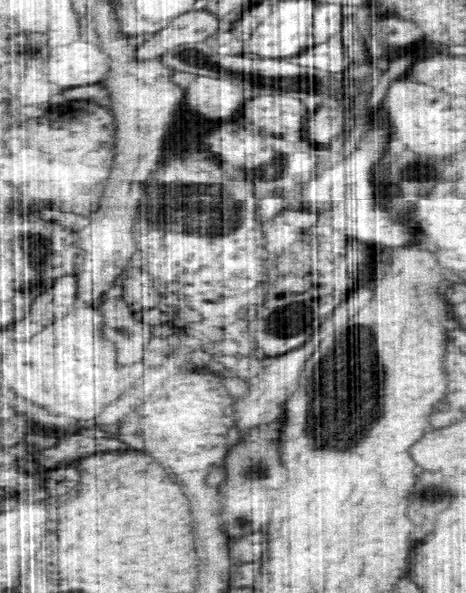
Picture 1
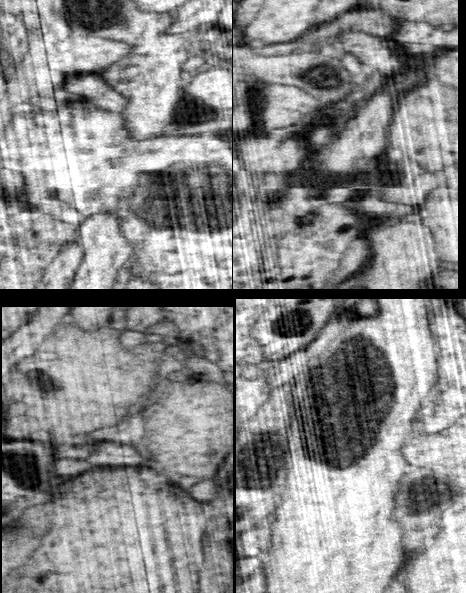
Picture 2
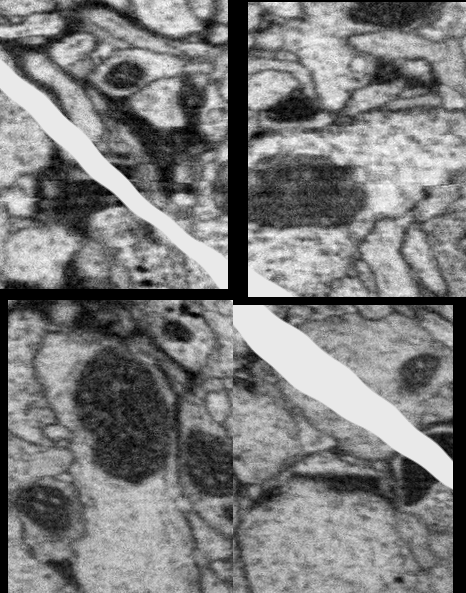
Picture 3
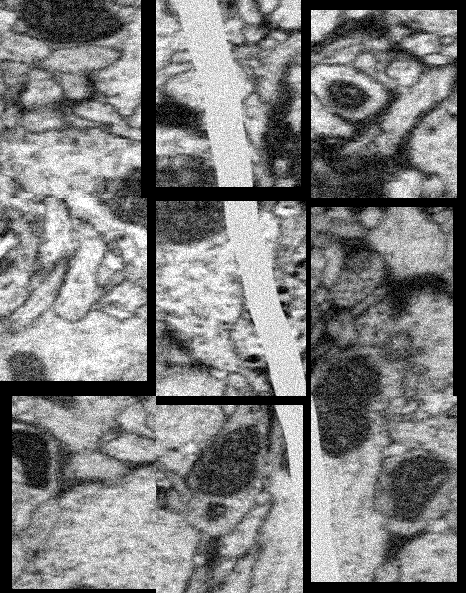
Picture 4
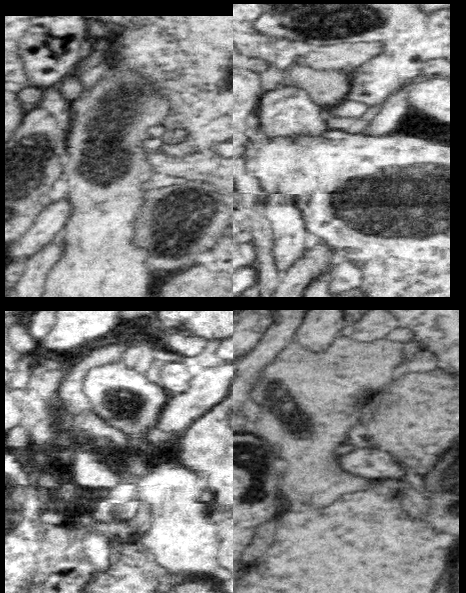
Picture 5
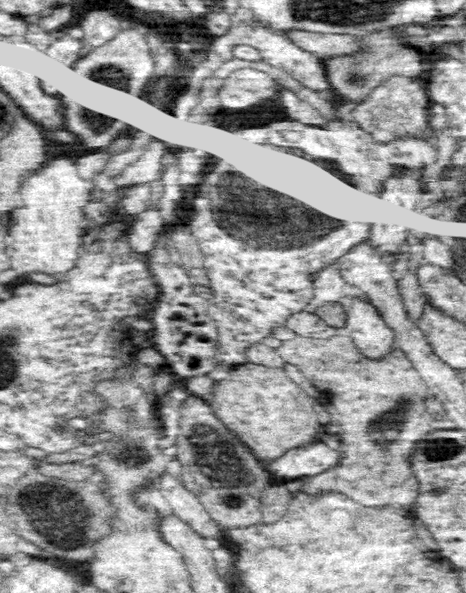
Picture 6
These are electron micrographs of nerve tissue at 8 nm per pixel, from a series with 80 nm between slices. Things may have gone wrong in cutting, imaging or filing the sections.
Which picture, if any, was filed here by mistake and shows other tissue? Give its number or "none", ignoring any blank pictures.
none

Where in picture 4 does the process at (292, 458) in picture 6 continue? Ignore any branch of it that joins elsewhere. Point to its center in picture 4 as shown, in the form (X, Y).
(129, 448)

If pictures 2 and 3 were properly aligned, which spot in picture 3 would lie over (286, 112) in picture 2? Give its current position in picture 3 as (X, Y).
(168, 110)

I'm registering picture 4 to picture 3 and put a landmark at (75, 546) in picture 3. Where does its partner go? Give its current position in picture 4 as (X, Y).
(393, 518)

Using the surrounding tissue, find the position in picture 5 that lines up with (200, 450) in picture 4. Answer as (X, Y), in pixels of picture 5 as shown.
(444, 452)

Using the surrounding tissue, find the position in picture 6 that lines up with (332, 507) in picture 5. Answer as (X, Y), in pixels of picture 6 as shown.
(355, 505)

